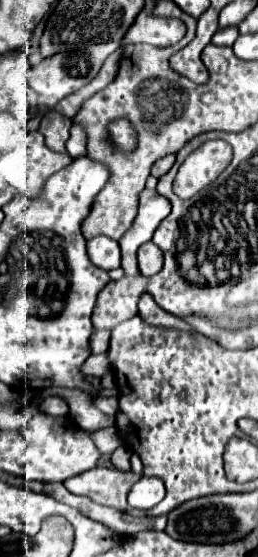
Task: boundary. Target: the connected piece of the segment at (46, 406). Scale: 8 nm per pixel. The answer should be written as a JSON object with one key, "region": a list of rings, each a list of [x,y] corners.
{"region":[[[47,396],[41,404],[39,410],[45,414],[55,414],[55,416],[68,416],[69,406],[61,396]]]}

